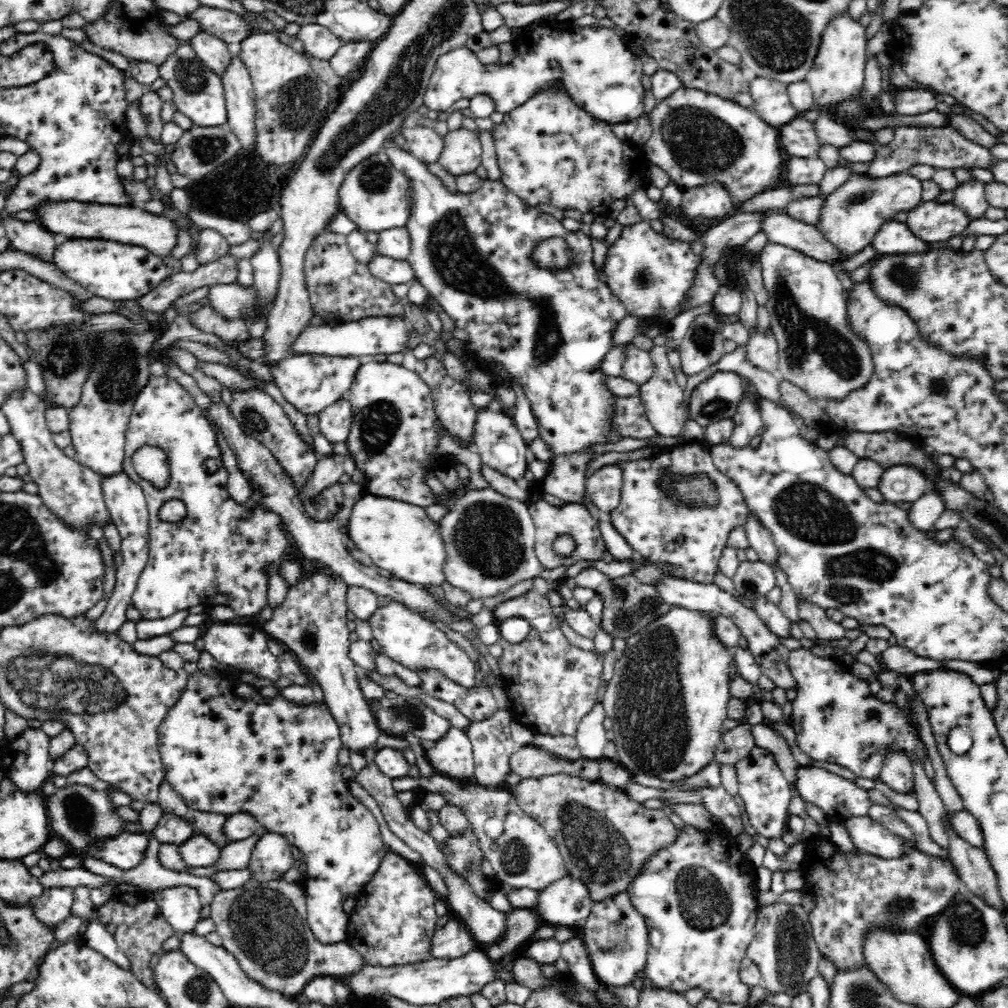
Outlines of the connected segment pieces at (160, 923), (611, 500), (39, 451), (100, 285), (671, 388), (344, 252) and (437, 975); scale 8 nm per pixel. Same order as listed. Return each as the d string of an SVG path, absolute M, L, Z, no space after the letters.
M150 891L140 893L144 895L144 902L138 904L136 908L128 908L119 899L112 896L108 904L98 907L96 914L100 917L100 921L106 925L106 929L114 935L114 940L117 942L120 952L127 956L130 963L129 968L141 980L141 983L146 985L146 988L155 993L158 985L154 978L154 971L150 968L150 958L156 953L162 954L165 952L162 949L162 942L174 935L175 930L153 901L153 893Z
M620 463L604 465L585 480L585 489L591 494L593 504L604 517L620 506L624 488L624 469Z
M24 387L12 391L4 399L1 409L8 417L10 432L20 441L24 449L26 455L24 462L30 467L32 480L39 484L38 495L44 499L50 511L54 511L66 523L78 529L86 529L87 516L97 518L102 525L102 520L110 516L102 496L101 475L80 464L76 459L66 456L66 453L54 444L45 419L48 405L42 396Z
M69 238L55 246L53 261L70 280L87 290L91 297L100 296L111 300L134 300L146 296L170 275L170 269L159 256L145 248L113 240Z
M652 345L649 350L649 356L655 363L654 378L650 378L646 384L640 385L639 397L643 402L646 416L657 434L676 438L676 436L683 434L684 426L686 426L686 421L689 419L687 406L684 405L684 389L680 388L676 383L676 379L674 379L672 367L670 367L670 362L668 361L666 345Z
M322 233L305 252L303 262L304 284L313 311L324 319L338 315L336 321L349 323L362 318L404 315L404 300L392 292L392 285L380 280L358 262L347 243L346 234Z
M482 949L472 950L464 956L453 959L426 959L424 961L382 966L378 963L363 962L362 966L351 973L339 976L351 990L353 997L362 1000L380 1001L380 996L391 996L406 1001L408 1004L424 1006L439 1004L454 996L469 996L478 992L484 984L494 977L491 960Z

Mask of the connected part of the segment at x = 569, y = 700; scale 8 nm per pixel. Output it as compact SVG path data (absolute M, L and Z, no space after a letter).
M530 591L499 604L494 622L499 625L508 618L522 618L531 627L526 640L519 644L498 642L502 646L499 667L506 679L506 695L513 702L511 718L542 735L575 737L582 718L598 703L602 658L566 639L553 607L538 592Z

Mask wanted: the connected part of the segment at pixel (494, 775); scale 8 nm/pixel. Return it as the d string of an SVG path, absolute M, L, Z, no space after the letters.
M496 712L488 720L470 721L463 728L464 734L469 738L473 746L473 759L475 760L475 770L473 780L481 784L487 784L492 788L506 788L506 775L511 771L509 758L518 745L510 734L510 716L508 712Z

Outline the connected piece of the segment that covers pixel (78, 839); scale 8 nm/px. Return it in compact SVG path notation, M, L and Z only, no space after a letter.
M67 782L61 788L56 787L51 795L44 797L52 837L65 846L65 853L69 855L90 857L90 849L128 832L128 821L119 814L119 806L105 790L97 790L84 783Z

